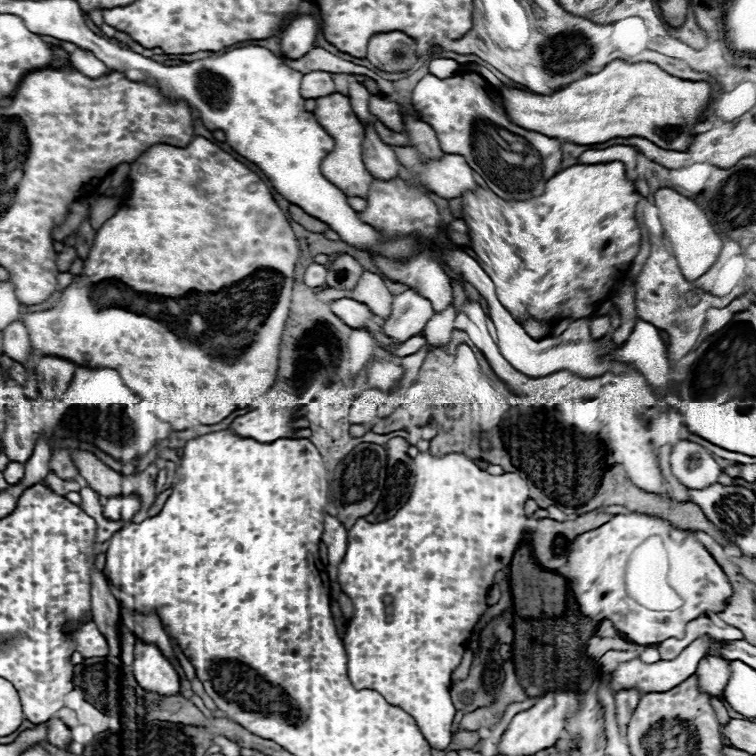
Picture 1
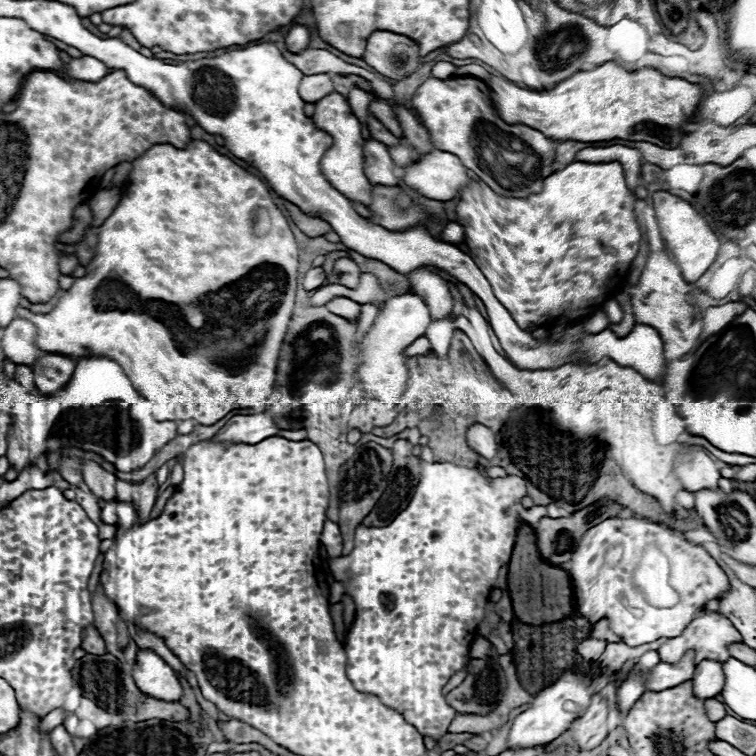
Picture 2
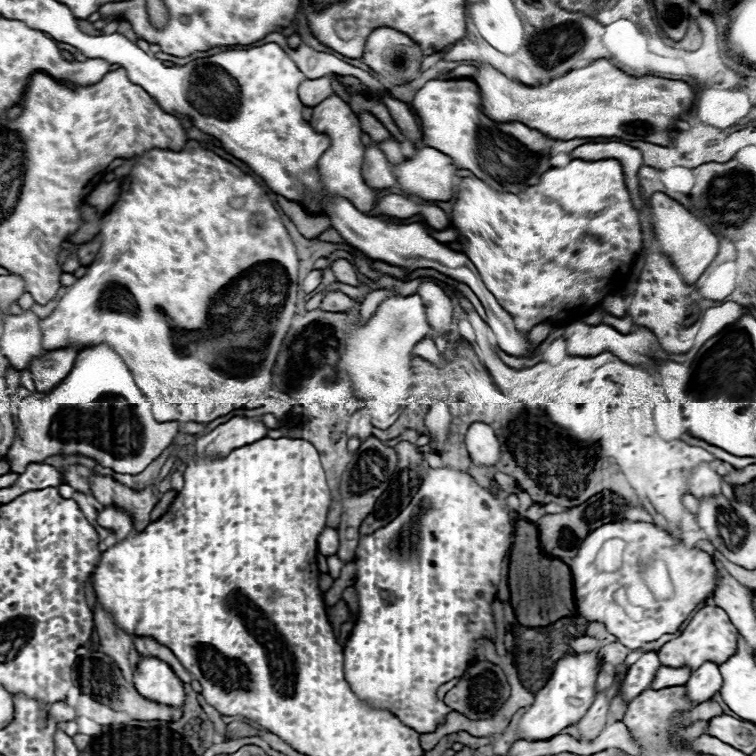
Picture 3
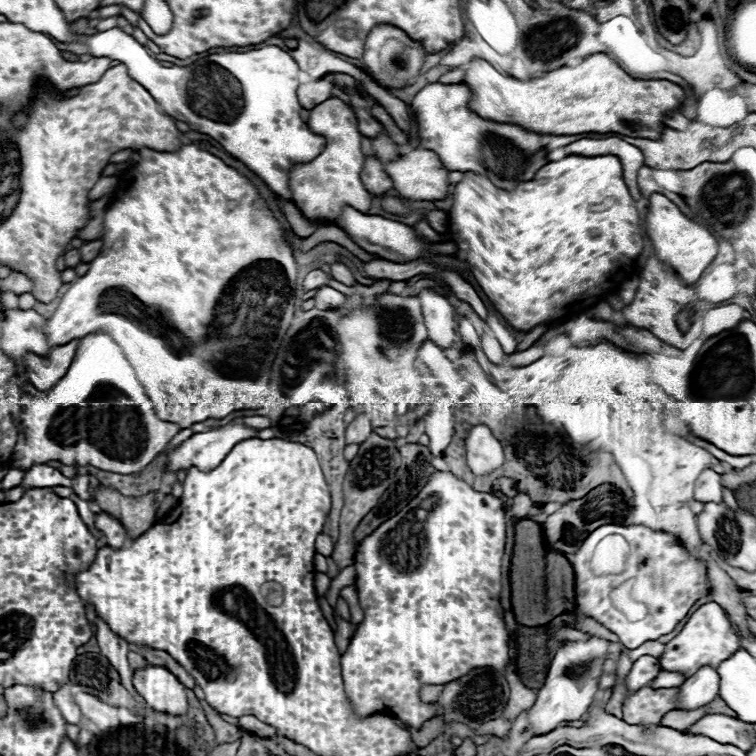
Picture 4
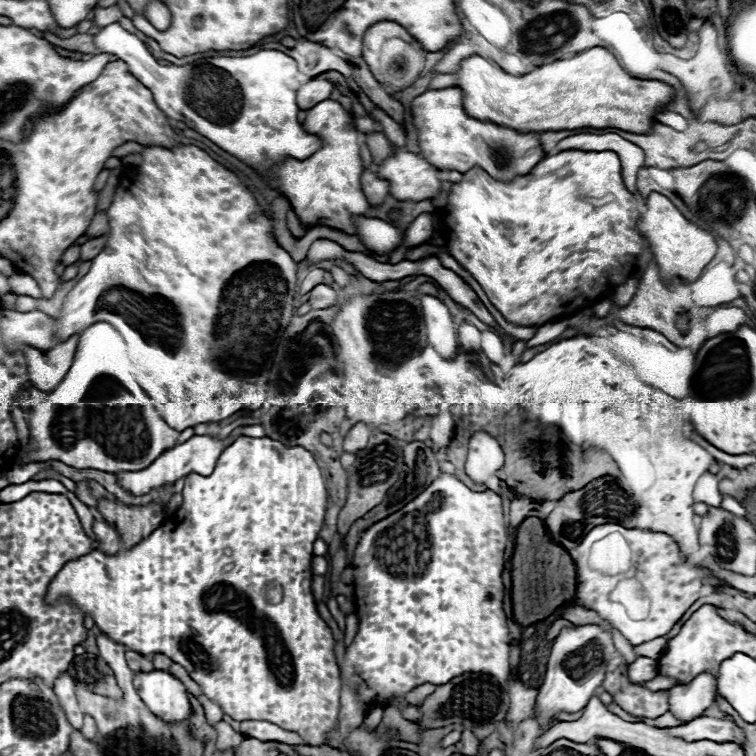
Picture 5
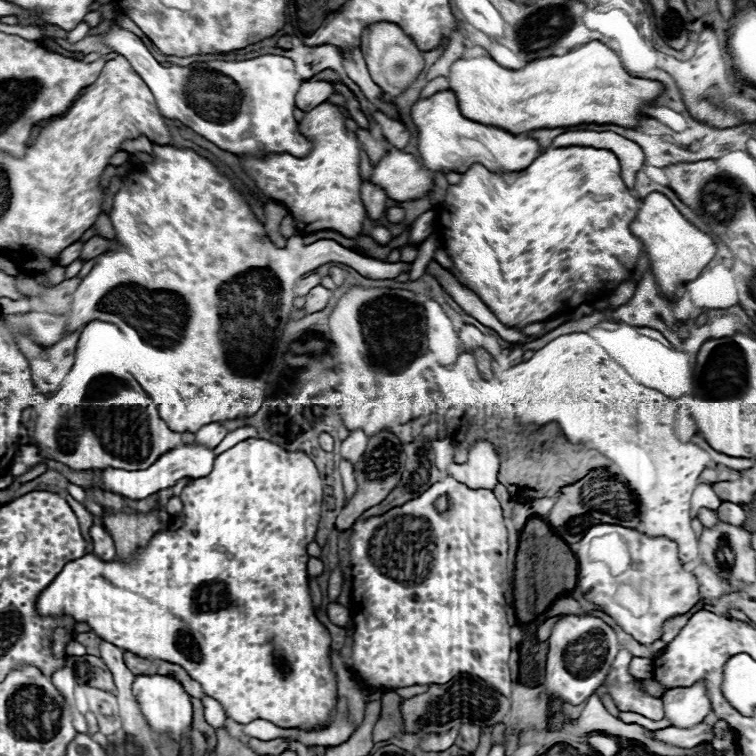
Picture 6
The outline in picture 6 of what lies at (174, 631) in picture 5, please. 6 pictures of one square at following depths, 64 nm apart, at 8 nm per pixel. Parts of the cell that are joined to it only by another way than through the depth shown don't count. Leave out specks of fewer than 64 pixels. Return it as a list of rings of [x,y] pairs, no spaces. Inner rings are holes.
[[[248,438],[232,446],[230,450],[222,452],[214,460],[214,470],[204,478],[194,478],[188,482],[188,486],[180,494],[182,498],[182,512],[178,516],[178,530],[162,530],[152,536],[148,546],[138,548],[130,562],[124,560],[102,560],[96,554],[84,554],[78,560],[68,562],[62,572],[52,580],[52,584],[42,590],[38,598],[38,610],[42,614],[68,614],[76,618],[78,622],[88,622],[90,628],[106,642],[112,642],[124,650],[134,652],[140,658],[152,658],[152,660],[168,660],[172,664],[182,666],[196,682],[202,684],[204,694],[218,700],[226,714],[240,722],[248,724],[252,720],[268,720],[280,728],[306,728],[306,730],[318,730],[326,726],[330,720],[330,714],[336,706],[336,674],[332,670],[330,662],[330,632],[326,626],[316,618],[310,590],[308,590],[308,544],[314,540],[318,522],[320,522],[320,510],[322,510],[322,478],[310,460],[306,452],[288,452],[280,448],[278,444],[262,438]]]

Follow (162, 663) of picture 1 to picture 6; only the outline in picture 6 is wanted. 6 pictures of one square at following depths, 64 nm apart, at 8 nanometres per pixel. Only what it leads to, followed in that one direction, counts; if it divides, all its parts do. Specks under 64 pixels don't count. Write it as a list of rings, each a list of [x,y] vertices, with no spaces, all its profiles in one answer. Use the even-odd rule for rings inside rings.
[[[162,674],[136,676],[132,692],[138,698],[140,710],[146,716],[146,720],[150,722],[150,726],[158,732],[170,734],[170,738],[176,740],[184,752],[188,752],[190,746],[188,746],[184,734],[192,724],[192,704],[190,704],[190,696],[182,688],[182,684],[178,680],[174,680],[172,676],[162,676]]]

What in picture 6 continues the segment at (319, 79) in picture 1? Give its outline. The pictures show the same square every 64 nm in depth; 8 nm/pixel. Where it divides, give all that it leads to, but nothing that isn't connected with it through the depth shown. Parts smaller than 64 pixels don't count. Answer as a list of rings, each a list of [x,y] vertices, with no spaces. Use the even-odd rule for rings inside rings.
[[[308,80],[300,86],[298,94],[296,94],[296,106],[304,112],[308,112],[310,108],[326,102],[330,96],[334,94],[334,88],[330,82],[322,82],[322,80]]]

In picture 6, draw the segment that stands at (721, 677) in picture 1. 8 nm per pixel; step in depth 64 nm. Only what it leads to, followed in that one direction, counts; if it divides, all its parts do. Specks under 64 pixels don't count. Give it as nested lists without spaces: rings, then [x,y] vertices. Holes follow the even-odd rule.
[[[696,682],[686,688],[670,688],[662,694],[666,718],[672,720],[672,726],[690,728],[704,720],[710,712],[710,700],[706,694],[706,684]]]

